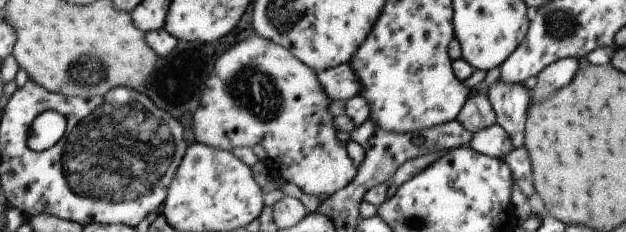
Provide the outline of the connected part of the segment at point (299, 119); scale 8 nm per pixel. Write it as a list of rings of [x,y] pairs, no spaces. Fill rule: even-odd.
[[[252,35],[250,39],[234,45],[230,48],[230,51],[226,51],[218,63],[214,64],[212,74],[208,80],[206,90],[202,93],[199,106],[196,109],[196,115],[194,115],[193,121],[193,135],[196,137],[196,141],[208,144],[215,148],[222,148],[225,150],[240,151],[240,147],[264,147],[268,153],[267,162],[269,166],[275,169],[277,175],[281,174],[285,182],[290,182],[299,187],[304,194],[312,194],[322,198],[331,196],[335,191],[342,190],[344,186],[347,186],[351,182],[351,179],[355,176],[357,167],[352,165],[352,160],[348,158],[346,154],[345,142],[341,142],[336,138],[335,122],[333,115],[329,112],[328,104],[332,100],[324,93],[323,87],[320,85],[318,75],[316,72],[302,63],[299,59],[296,59],[291,53],[288,53],[282,45],[276,45],[272,43],[270,39],[264,39],[260,35]]]

